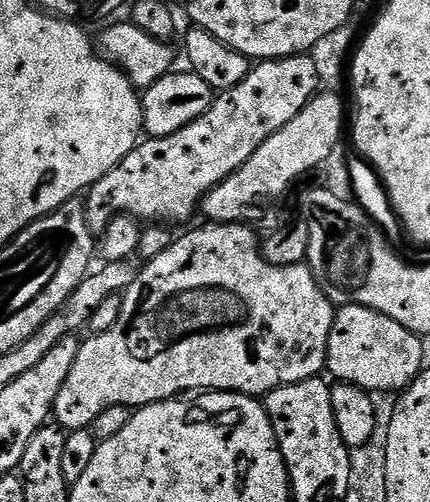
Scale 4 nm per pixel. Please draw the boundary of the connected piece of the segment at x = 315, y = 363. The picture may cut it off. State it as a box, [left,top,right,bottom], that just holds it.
[53,222,336,431]

